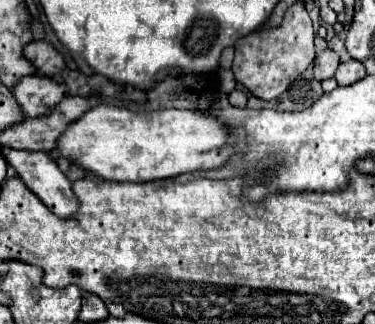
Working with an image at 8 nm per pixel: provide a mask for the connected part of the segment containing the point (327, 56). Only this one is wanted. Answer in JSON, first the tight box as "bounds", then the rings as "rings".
{"bounds":[314,49,340,81],"rings":[[[326,49],[326,51],[318,53],[316,61],[314,61],[314,79],[324,81],[328,77],[334,77],[334,71],[336,71],[338,63],[340,63],[340,59],[332,49]]]}

